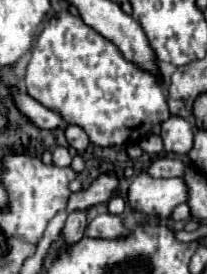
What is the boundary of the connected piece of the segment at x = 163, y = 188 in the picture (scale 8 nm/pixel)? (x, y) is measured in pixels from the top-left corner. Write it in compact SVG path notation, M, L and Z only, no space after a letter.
M141 173L133 179L129 193L129 205L155 219L171 219L177 205L189 199L185 179L155 179L149 173Z

